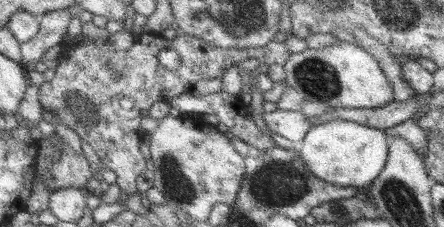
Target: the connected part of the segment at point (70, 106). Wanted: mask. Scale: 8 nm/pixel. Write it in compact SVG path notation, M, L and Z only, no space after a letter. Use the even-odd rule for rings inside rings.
M145 33L129 51L117 51L97 40L84 46L73 45L71 49L67 49L65 55L60 56L56 76L51 81L43 83L41 101L46 111L52 112L57 120L74 130L82 141L94 148L101 160L102 168L115 171L118 176L117 184L131 197L139 192L139 177L148 172L149 158L141 147L144 139L141 123L145 119L143 114L146 110L150 111L159 101L167 102L178 95L191 92L199 81L225 77L227 69L240 67L246 60L256 57L269 66L273 63L283 66L291 54L284 41L274 41L257 49L237 50L215 47L214 44L207 43L207 40L193 35L183 34L174 40L168 40L160 34ZM170 49L177 51L182 59L181 65L174 70L168 70L160 62L161 53Z

